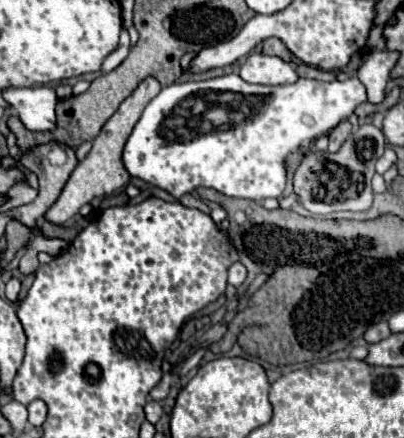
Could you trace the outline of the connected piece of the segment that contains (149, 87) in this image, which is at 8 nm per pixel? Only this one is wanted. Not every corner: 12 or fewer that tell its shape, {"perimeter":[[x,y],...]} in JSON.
{"perimeter":[[145,78],[125,98],[45,212],[61,226],[129,182],[121,152],[161,90]]}

